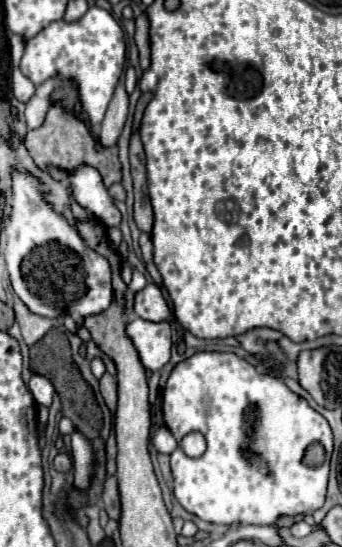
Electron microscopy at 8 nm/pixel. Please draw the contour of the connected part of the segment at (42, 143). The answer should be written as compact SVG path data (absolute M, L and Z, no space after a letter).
M53 106L49 110L43 126L37 128L37 130L27 132L23 144L29 150L33 162L41 170L47 170L49 166L57 166L61 170L73 172L75 168L83 166L83 164L89 164L89 166L97 168L103 174L103 182L105 182L107 188L111 184L115 184L115 182L121 182L121 164L119 164L119 158L117 158L117 146L113 146L113 148L99 148L95 138L89 132L89 128L81 120L77 120L75 116L65 112L63 106Z

